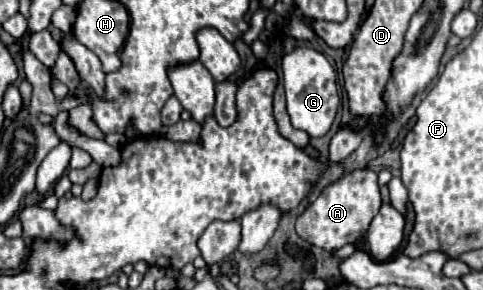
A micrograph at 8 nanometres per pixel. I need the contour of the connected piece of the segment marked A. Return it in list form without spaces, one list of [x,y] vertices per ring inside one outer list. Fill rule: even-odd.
[[[369,168],[353,170],[343,178],[331,182],[327,188],[323,188],[317,200],[309,204],[307,210],[297,218],[295,228],[297,234],[309,244],[325,250],[337,250],[343,248],[345,244],[365,238],[369,222],[375,218],[379,206],[381,206],[381,196],[377,186],[377,174]]]

